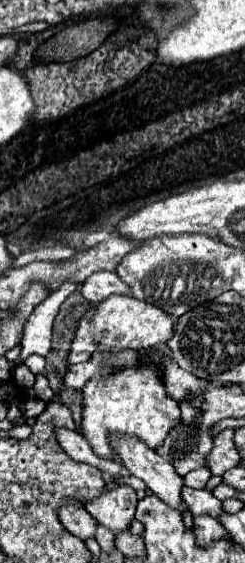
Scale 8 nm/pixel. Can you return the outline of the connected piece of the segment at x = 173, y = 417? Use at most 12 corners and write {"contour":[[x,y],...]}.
{"contour":[[158,363],[84,385],[60,447],[120,479],[110,433],[160,447],[180,425]]}

